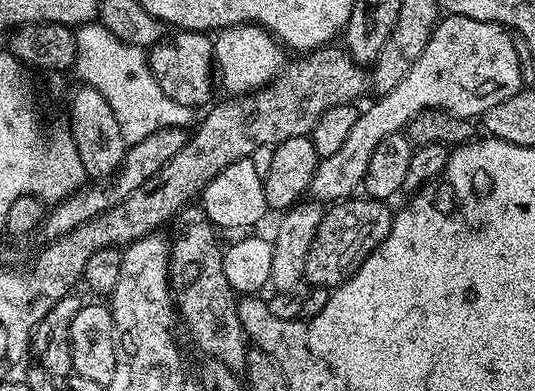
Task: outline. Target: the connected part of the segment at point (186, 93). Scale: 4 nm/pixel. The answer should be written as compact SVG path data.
M174 30L163 35L148 52L148 63L160 90L180 106L198 110L201 104L209 105L210 91L216 85L216 65L214 62L214 41L205 32Z

